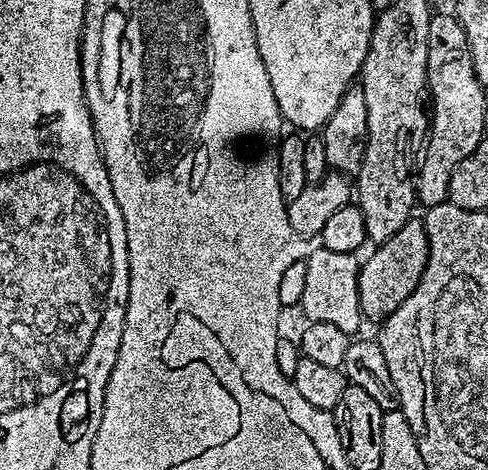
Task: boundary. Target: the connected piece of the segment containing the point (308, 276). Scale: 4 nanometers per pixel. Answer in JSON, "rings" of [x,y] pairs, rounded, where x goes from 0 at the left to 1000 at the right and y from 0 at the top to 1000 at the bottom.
{"rings":[[[650,526],[625,549],[623,572],[625,591],[617,598],[617,657],[625,664],[623,681],[678,687],[695,696],[695,704],[717,713],[730,711],[730,700],[744,691],[736,653],[740,555],[734,540],[730,536],[705,540]]]}

